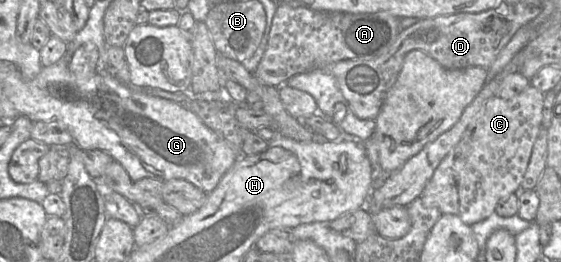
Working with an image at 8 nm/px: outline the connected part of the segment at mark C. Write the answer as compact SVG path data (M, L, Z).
M529 86L511 99L491 97L481 106L458 144L444 157L421 193L425 206L436 207L442 214L452 214L462 222L473 225L495 212L497 203L521 191L520 185L527 170L534 143L543 119L545 93Z

